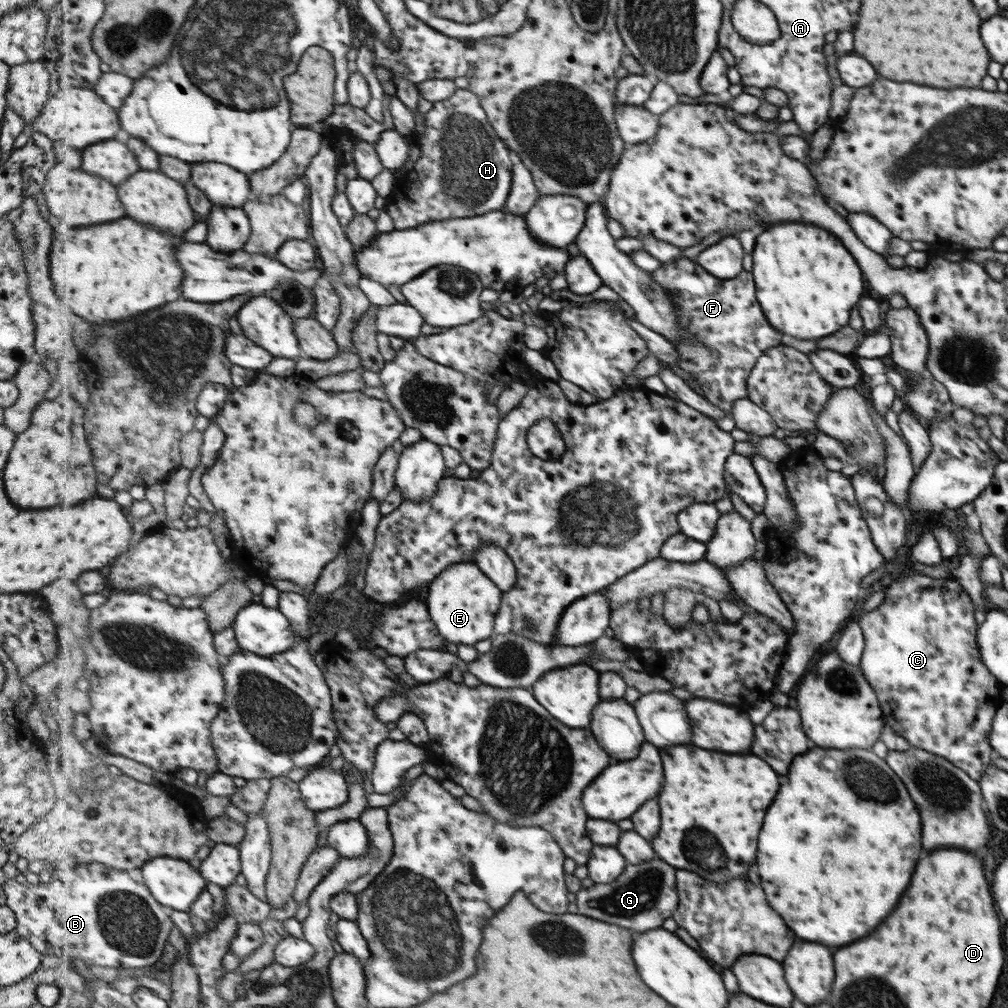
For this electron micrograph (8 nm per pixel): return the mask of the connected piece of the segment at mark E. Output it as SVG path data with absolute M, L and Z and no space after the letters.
M462 562L445 569L425 590L425 600L433 622L441 636L451 646L473 646L481 640L492 639L496 632L496 616L501 608L503 591L475 562Z

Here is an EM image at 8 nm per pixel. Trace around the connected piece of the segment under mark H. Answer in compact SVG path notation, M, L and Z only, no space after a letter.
M457 89L451 98L444 101L434 102L433 108L425 115L426 129L424 135L417 140L421 150L421 158L413 165L413 170L407 172L407 181L404 184L395 186L391 194L386 199L385 210L393 220L394 228L397 230L407 230L417 228L425 223L443 221L447 218L471 218L479 216L479 214L492 213L493 211L501 211L508 204L508 198L512 189L513 173L514 173L514 153L507 146L498 132L489 122L489 116L484 109L481 99L473 91L466 89Z

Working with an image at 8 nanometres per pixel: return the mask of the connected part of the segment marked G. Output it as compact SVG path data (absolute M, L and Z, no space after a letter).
M659 857L638 865L627 865L625 872L616 881L594 883L588 889L576 893L578 912L591 918L613 922L637 932L649 932L661 928L663 922L673 916L680 906L680 893L676 879L678 868Z

